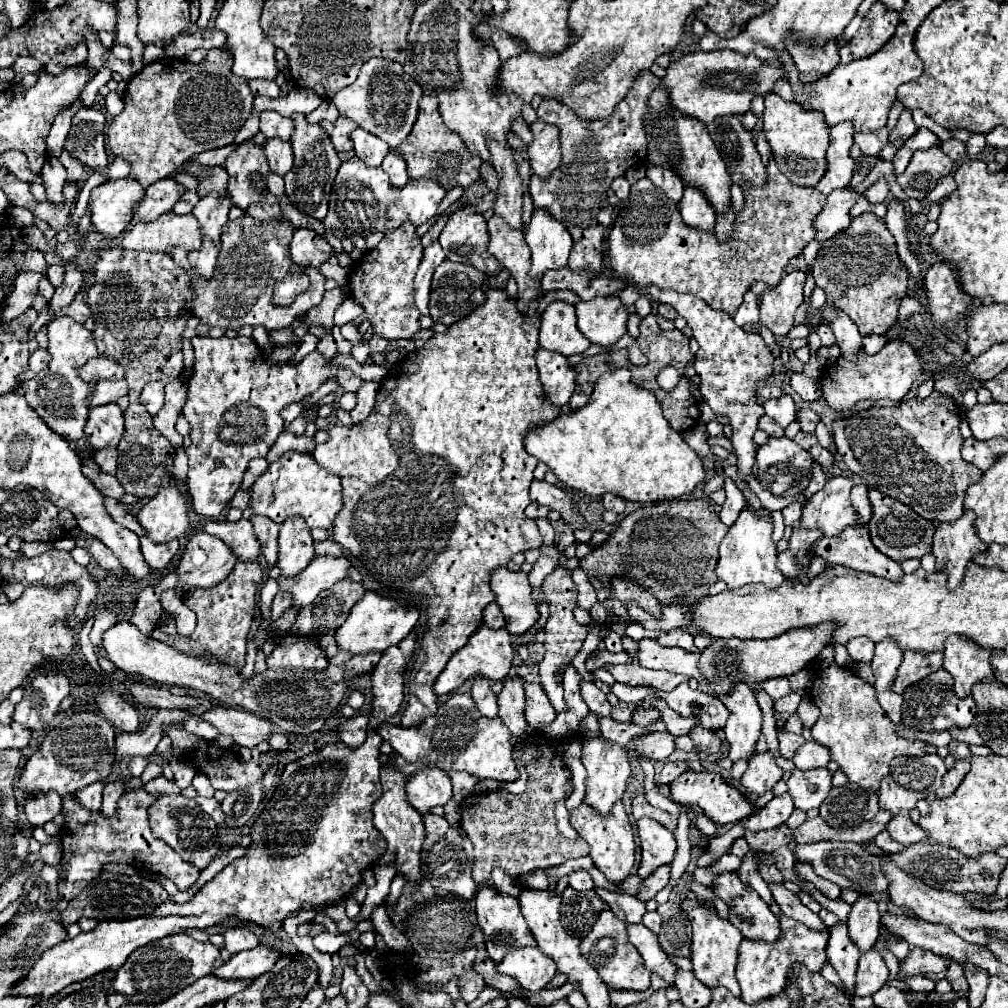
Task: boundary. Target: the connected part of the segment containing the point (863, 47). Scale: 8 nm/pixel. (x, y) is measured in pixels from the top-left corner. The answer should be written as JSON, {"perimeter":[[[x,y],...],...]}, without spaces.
{"perimeter":[[[877,1],[863,17],[857,35],[845,47],[839,49],[841,63],[849,63],[877,53],[891,39],[897,23],[899,23],[899,13],[889,11],[883,3]]]}

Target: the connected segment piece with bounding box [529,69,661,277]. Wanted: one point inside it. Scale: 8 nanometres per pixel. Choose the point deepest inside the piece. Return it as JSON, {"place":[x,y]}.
{"place":[594,152]}

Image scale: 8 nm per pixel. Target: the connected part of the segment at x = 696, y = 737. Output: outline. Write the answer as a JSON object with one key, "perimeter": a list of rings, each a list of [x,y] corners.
{"perimeter":[[[697,725],[691,729],[689,737],[693,739],[695,747],[699,747],[699,751],[701,751],[703,755],[713,755],[713,753],[717,753],[719,747],[721,747],[721,741],[719,741],[719,737],[715,735],[715,731],[707,731],[707,729],[697,727]]]}

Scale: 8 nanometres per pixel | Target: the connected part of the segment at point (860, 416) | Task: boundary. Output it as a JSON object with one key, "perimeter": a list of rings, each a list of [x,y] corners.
{"perimeter":[[[931,393],[923,401],[903,401],[897,405],[877,405],[867,411],[859,411],[855,417],[833,423],[833,441],[837,451],[843,455],[845,465],[863,477],[869,487],[895,497],[897,501],[909,505],[917,515],[933,523],[953,523],[963,515],[963,499],[967,489],[983,477],[975,465],[963,461],[961,447],[963,437],[959,433],[959,405],[949,397],[939,397]]]}

